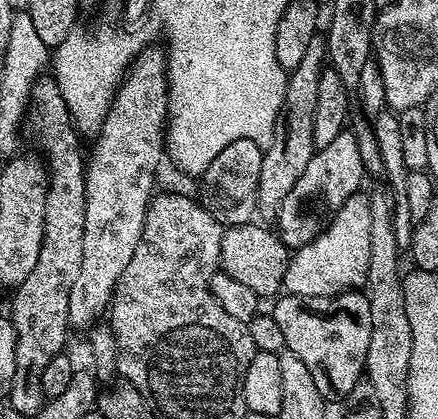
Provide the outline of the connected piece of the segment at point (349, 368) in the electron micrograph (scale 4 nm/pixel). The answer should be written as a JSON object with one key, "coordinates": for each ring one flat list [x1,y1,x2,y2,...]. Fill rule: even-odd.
{"coordinates":[[360,289,343,291,312,306,298,295,284,293,273,303,276,304,270,308,270,314,278,329,282,329,285,348,310,368,317,383,329,383,340,397,348,396,366,375,364,366,372,328,367,294]]}

